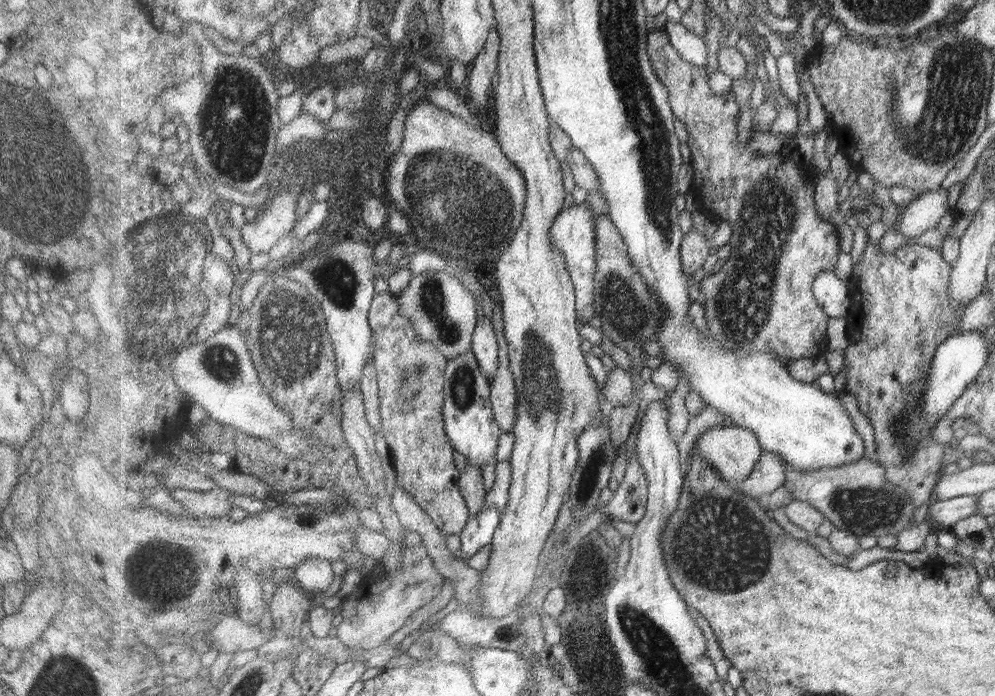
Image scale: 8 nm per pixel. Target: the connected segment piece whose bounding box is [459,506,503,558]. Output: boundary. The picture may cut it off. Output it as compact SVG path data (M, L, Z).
M496 506L475 514L465 528L461 530L461 554L464 558L471 558L477 554L481 548L487 544L492 544L494 534L500 523L500 516L503 510L498 510Z

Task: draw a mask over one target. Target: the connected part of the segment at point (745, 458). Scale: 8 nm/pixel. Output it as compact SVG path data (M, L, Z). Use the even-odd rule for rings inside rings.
M720 424L706 430L694 442L695 451L700 452L719 472L720 475L735 486L747 480L757 466L764 448L758 436L748 428L737 427L733 424Z

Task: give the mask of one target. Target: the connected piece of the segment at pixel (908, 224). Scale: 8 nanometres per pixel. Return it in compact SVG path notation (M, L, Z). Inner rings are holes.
M939 187L913 199L898 218L895 230L907 238L936 228L950 211L949 190Z

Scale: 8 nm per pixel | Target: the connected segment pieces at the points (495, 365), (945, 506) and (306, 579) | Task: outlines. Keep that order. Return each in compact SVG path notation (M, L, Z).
M481 317L478 321L471 350L480 363L480 369L492 383L499 370L500 344L497 340L497 334L493 330L493 324L487 318Z
M979 495L960 496L951 500L934 500L929 504L927 518L943 526L943 530L951 530L961 520L968 519L979 510Z
M312 556L296 566L294 581L311 595L317 596L329 590L335 582L332 562Z

